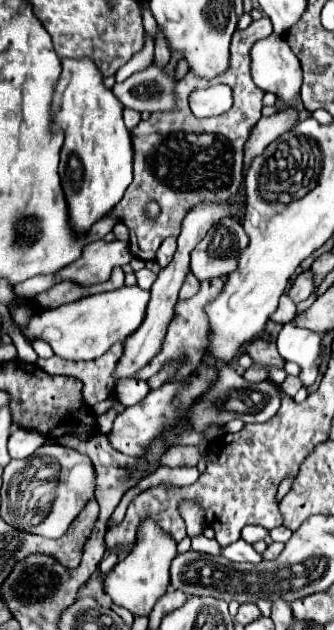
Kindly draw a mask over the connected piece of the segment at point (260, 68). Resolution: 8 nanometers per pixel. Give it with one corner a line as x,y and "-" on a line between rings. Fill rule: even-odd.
271,34
253,46
251,56
253,82
265,92
273,92
287,108
293,108
301,92
303,74
289,44
281,36

